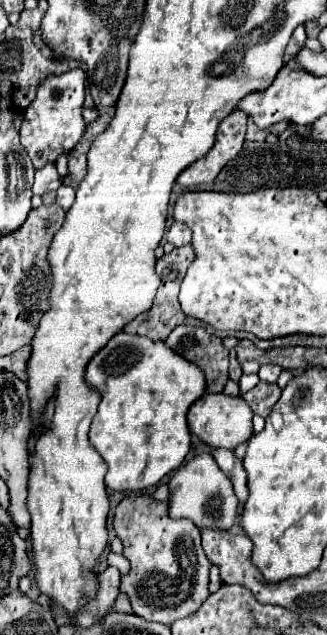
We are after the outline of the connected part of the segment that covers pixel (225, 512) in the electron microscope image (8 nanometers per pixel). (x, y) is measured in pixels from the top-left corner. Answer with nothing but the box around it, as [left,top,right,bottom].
[168,453,238,529]

